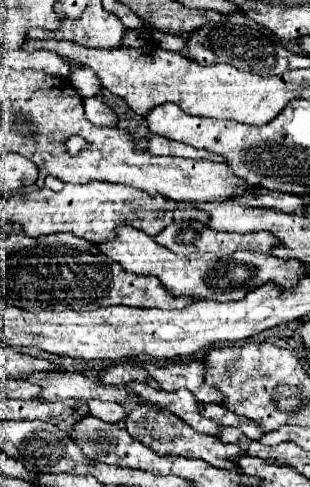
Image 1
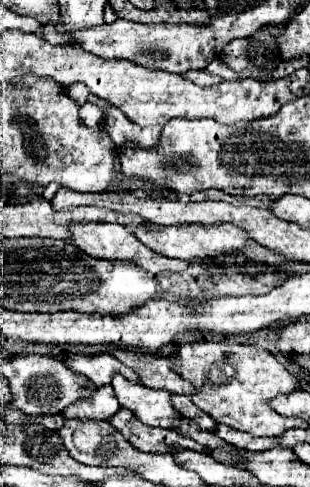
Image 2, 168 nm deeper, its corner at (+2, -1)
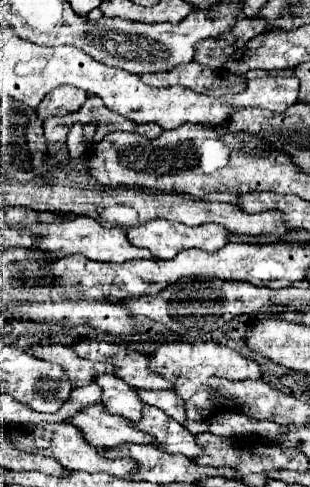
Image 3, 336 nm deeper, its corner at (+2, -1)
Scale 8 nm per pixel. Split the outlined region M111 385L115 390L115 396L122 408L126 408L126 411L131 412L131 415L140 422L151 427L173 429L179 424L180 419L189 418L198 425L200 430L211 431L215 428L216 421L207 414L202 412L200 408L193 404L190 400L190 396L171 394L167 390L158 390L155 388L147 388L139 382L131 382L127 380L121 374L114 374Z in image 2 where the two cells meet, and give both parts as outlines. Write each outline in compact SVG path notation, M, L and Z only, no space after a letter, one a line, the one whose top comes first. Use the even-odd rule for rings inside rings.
M121 374L113 375L111 385L120 406L147 426L173 429L183 418L172 407L173 395L167 390L147 388Z
M173 394L171 403L176 412L181 414L183 418L193 420L200 430L211 431L215 428L217 422L195 406L190 400L190 396Z

